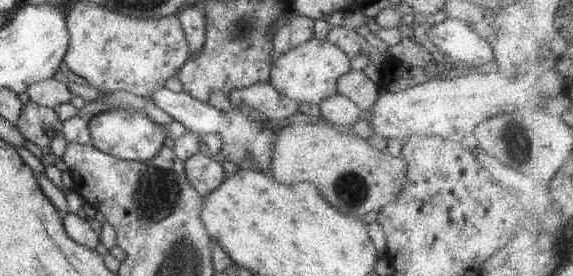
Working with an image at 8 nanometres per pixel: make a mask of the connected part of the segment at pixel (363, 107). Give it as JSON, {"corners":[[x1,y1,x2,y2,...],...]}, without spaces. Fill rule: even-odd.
{"corners":[[349,70,345,72,336,82,337,93,347,96,354,106,363,113,370,109,373,102,380,95,381,91,375,83,370,81,361,70]]}

